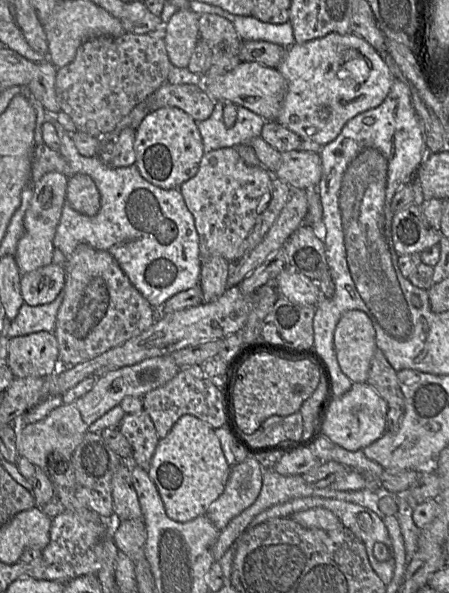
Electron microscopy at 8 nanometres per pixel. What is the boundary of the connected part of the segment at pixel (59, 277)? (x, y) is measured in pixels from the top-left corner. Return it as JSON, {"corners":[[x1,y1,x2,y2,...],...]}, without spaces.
{"corners":[[50,263,21,276,21,294,24,303,30,306,54,301,66,283,64,266]]}

